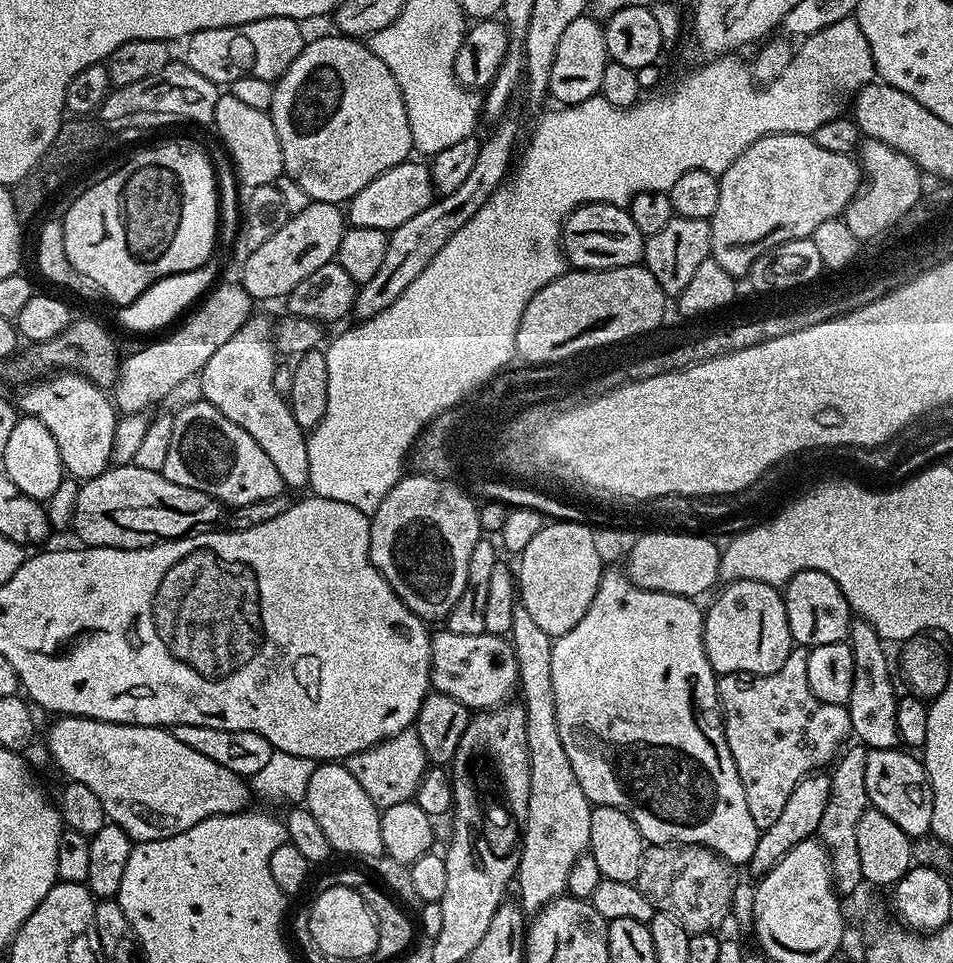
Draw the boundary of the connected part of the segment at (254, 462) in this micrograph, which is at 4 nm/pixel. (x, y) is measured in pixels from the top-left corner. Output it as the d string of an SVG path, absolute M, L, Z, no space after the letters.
M200 398L197 401L197 404L188 404L172 416L174 435L166 453L164 476L178 486L202 490L224 506L262 502L281 495L285 486L266 450L262 450L262 446L258 446L242 426L230 422L230 418L222 415L207 400Z

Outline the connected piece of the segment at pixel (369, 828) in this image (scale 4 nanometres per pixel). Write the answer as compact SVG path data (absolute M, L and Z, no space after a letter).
M320 762L310 777L303 803L314 814L318 826L330 838L330 846L337 853L345 852L348 856L372 856L379 858L384 855L382 846L382 826L380 825L381 809L362 790L358 778L350 774L350 770L340 762Z

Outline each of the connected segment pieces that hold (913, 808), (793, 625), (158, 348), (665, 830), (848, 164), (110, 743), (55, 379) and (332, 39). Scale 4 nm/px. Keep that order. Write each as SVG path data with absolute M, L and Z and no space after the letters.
M900 746L871 749L866 758L866 794L871 807L876 808L882 814L886 814L886 818L890 818L890 822L896 823L898 830L902 830L906 835L915 838L929 835L932 831L934 794L932 793L932 787L928 781L928 775L923 763L917 757L915 760L911 755L915 756L911 751L905 750Z
M818 570L795 572L783 585L782 595L786 606L786 622L790 622L790 634L797 645L817 648L849 639L854 613L830 574L822 574Z
M239 282L219 284L187 313L188 321L177 332L172 332L165 340L156 340L120 360L110 396L121 413L147 413L148 408L154 407L159 400L166 399L179 384L186 383L191 376L192 379L199 377L206 362L214 358L214 350L218 350L218 346L225 342L230 342L230 338L234 338L234 334L242 330L249 316L253 315L253 298L246 294L244 285Z
M605 571L604 575L600 577L598 594L594 594L594 602L590 602L590 610L586 610L586 614L582 614L582 622L578 622L578 626L574 626L574 630L555 637L552 642L550 675L554 681L554 706L558 714L558 734L562 737L562 747L566 750L566 758L570 758L570 766L574 766L574 774L578 777L578 786L582 786L582 794L586 794L589 804L593 806L598 804L602 806L614 806L615 808L622 809L624 812L628 812L648 844L702 844L705 848L714 850L722 859L728 861L729 864L744 866L747 865L748 859L754 854L754 846L758 846L758 838L762 829L754 826L754 821L750 818L750 806L746 806L746 790L742 790L742 778L738 778L738 766L734 766L734 754L730 754L730 746L726 742L724 713L720 706L720 695L716 689L718 674L712 669L710 662L706 658L706 650L704 649L704 612L696 604L699 603L687 596L679 596L678 594L670 594L669 592L648 592L644 588L637 588L623 571Z
M779 132L750 145L726 171L719 173L718 210L711 218L711 259L737 278L747 277L752 264L768 248L791 240L807 240L822 222L837 219L862 187L862 169L849 154L822 150L811 135L803 132Z
M61 716L53 721L48 732L48 752L53 762L68 775L69 781L90 786L90 791L98 794L98 802L102 802L105 817L126 830L134 842L170 838L211 816L243 812L249 807L248 799L253 799L254 793L245 777L226 770L226 766L218 766L218 762L198 754L198 750L190 750L167 727L102 722L81 716Z
M67 370L57 371L25 388L28 389L18 399L19 411L38 417L46 430L54 434L65 473L83 482L105 472L112 464L114 426L118 419L109 393L101 385L92 384L86 377Z
M343 34L331 35L320 36L317 40L309 39L298 54L298 58L294 58L294 62L290 62L290 66L282 73L280 79L275 81L270 115L274 122L274 130L278 130L278 142L282 146L285 173L291 176L294 182L298 182L298 186L302 186L302 190L306 190L309 201L321 200L327 204L343 205L351 200L354 194L358 194L358 190L362 190L362 186L370 186L370 182L374 182L374 178L378 178L378 174L404 163L413 155L414 149L410 134L410 118L406 114L402 90L398 86L390 66L386 66L386 62L382 62L382 58L378 58L378 54L374 54L367 43Z

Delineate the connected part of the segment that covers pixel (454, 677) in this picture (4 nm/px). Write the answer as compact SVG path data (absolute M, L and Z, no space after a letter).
M438 630L432 632L432 678L431 687L442 694L450 694L450 698L458 698L458 702L462 702L470 710L487 710L490 708L498 708L502 704L509 703L517 695L520 675L518 674L518 662L516 661L516 651L512 649L511 639L495 636L489 632L482 634L454 634L447 630Z

